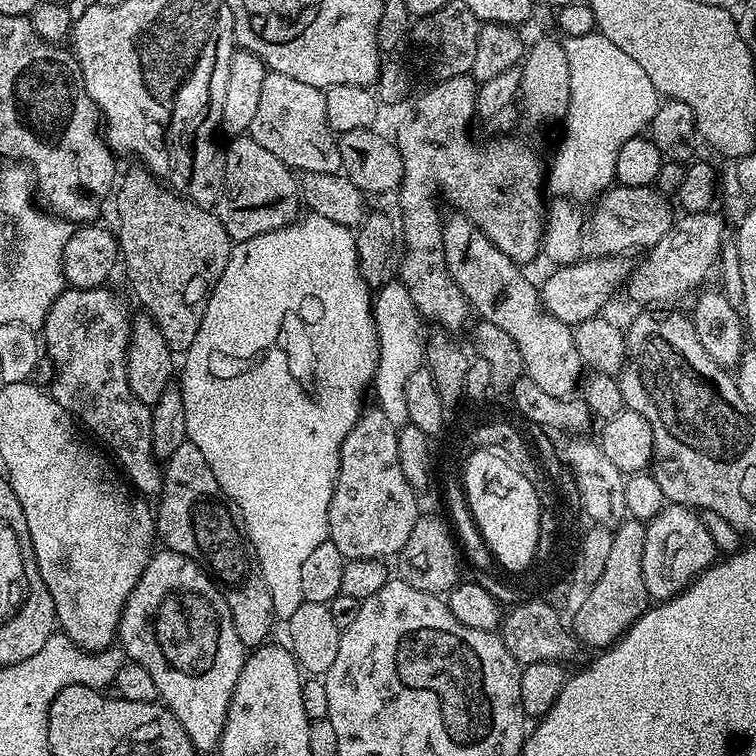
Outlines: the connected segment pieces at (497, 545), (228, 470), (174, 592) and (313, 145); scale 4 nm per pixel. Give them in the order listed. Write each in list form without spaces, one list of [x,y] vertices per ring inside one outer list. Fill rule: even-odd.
[[[491,447],[469,452],[462,469],[469,509],[476,520],[478,531],[492,553],[493,561],[497,565],[501,564],[508,572],[523,573],[531,569],[541,538],[539,518],[542,515],[542,501],[535,486],[519,472],[511,460]]]
[[[308,214],[278,230],[270,230],[249,240],[233,243],[230,262],[226,262],[226,270],[222,270],[222,278],[218,278],[206,302],[206,314],[202,314],[202,326],[198,326],[198,338],[194,338],[194,342],[182,356],[184,369],[181,372],[179,369],[178,387],[182,394],[182,406],[186,406],[187,440],[194,442],[194,446],[202,450],[206,462],[210,462],[210,470],[214,470],[214,478],[218,478],[221,492],[235,507],[236,504],[240,507],[238,515],[248,542],[256,551],[262,578],[276,580],[274,610],[280,618],[290,615],[290,610],[294,610],[292,604],[298,606],[304,604],[302,598],[304,559],[315,548],[322,546],[324,540],[329,539],[327,512],[330,510],[336,475],[339,474],[340,447],[362,413],[360,399],[363,398],[364,391],[369,391],[375,368],[378,366],[379,342],[376,337],[375,318],[372,316],[373,297],[368,284],[359,273],[353,229],[331,221],[330,218]]]
[[[157,551],[146,570],[142,570],[142,578],[138,578],[138,586],[134,586],[122,610],[118,644],[131,663],[143,666],[150,678],[154,678],[159,699],[176,715],[178,722],[182,722],[182,730],[186,730],[197,753],[215,753],[220,747],[220,735],[238,674],[242,674],[246,649],[234,630],[230,606],[226,606],[226,598],[222,598],[212,577],[189,556]]]
[[[269,71],[262,82],[262,98],[258,101],[258,110],[254,113],[254,122],[250,122],[247,135],[258,142],[258,146],[270,150],[274,158],[278,158],[286,167],[297,173],[317,171],[318,174],[339,173],[340,151],[336,145],[337,133],[333,132],[330,122],[326,122],[326,98],[323,91],[314,86],[306,86],[306,82],[298,82],[298,78],[286,78],[286,74]]]

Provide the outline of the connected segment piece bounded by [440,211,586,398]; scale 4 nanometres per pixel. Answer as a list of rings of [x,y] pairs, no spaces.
[[[453,211],[451,215],[443,217],[440,246],[444,250],[444,265],[448,267],[450,278],[454,278],[458,290],[462,290],[462,294],[468,299],[469,309],[475,315],[477,312],[480,320],[489,320],[494,322],[494,326],[502,326],[502,330],[506,330],[506,334],[510,334],[510,338],[518,342],[518,350],[522,350],[522,362],[527,379],[533,380],[551,396],[564,398],[575,393],[572,391],[575,388],[577,391],[582,380],[580,371],[585,371],[586,366],[578,354],[578,346],[574,344],[574,334],[570,325],[559,321],[544,308],[537,285],[532,285],[520,273],[523,272],[521,265],[506,258],[506,254],[502,254],[502,250],[498,250],[498,246],[494,246],[490,238],[486,238],[486,234],[482,234],[482,230],[478,230],[478,226],[474,226],[470,218],[466,218],[458,211]]]

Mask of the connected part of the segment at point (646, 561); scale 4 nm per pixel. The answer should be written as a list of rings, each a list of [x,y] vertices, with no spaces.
[[[668,504],[660,509],[659,514],[646,524],[646,546],[642,550],[642,578],[646,578],[646,590],[653,601],[663,602],[675,596],[685,586],[692,583],[701,572],[717,563],[718,551],[710,531],[703,524],[701,517],[691,508],[682,504]]]

